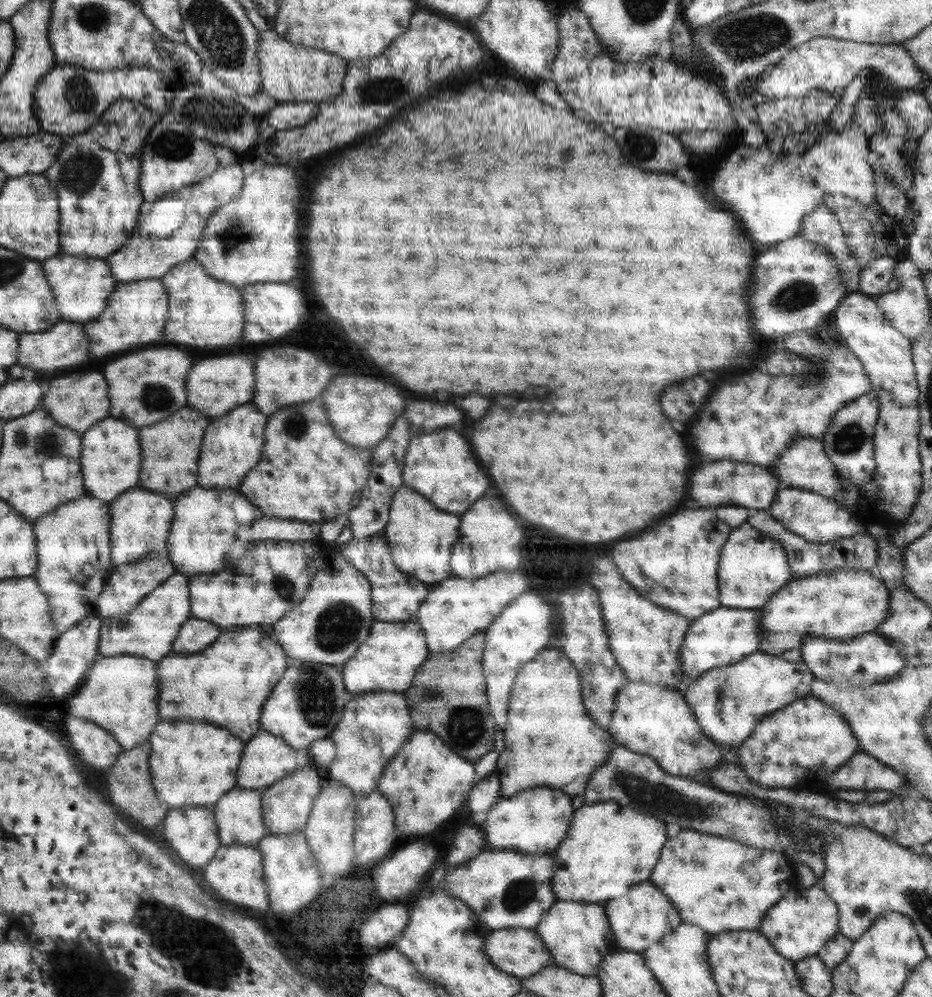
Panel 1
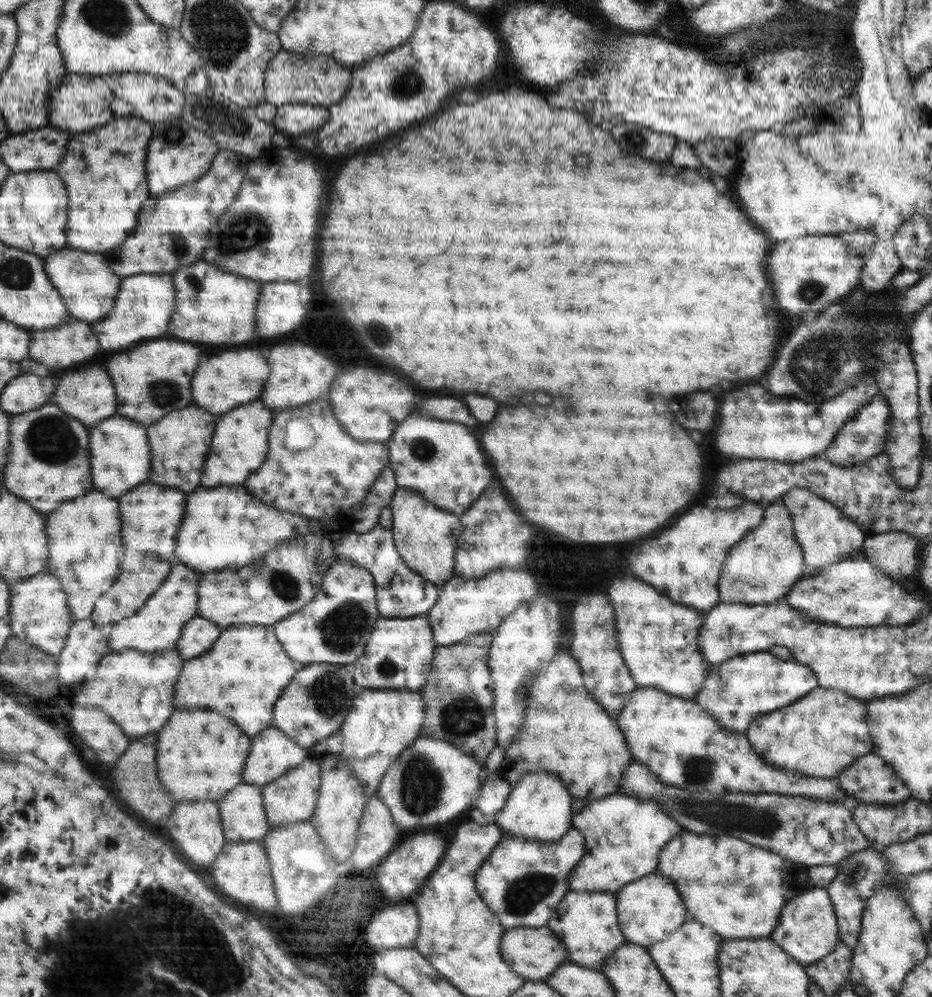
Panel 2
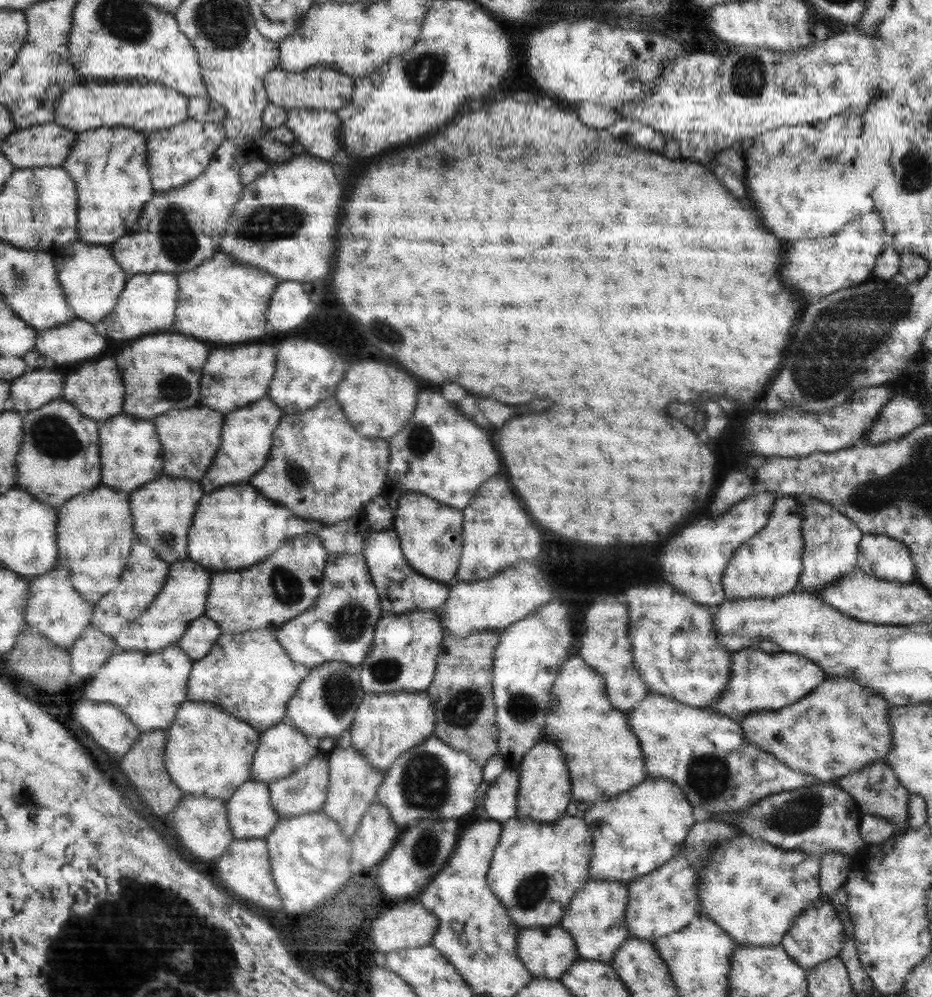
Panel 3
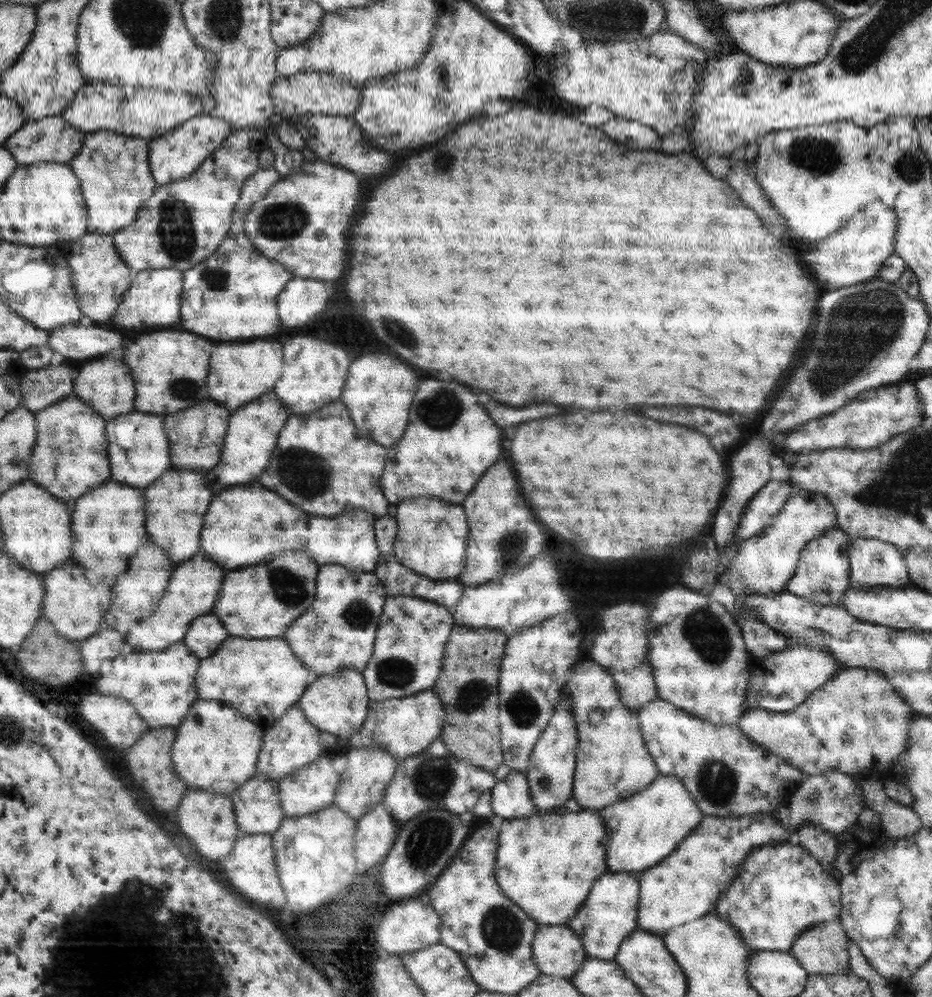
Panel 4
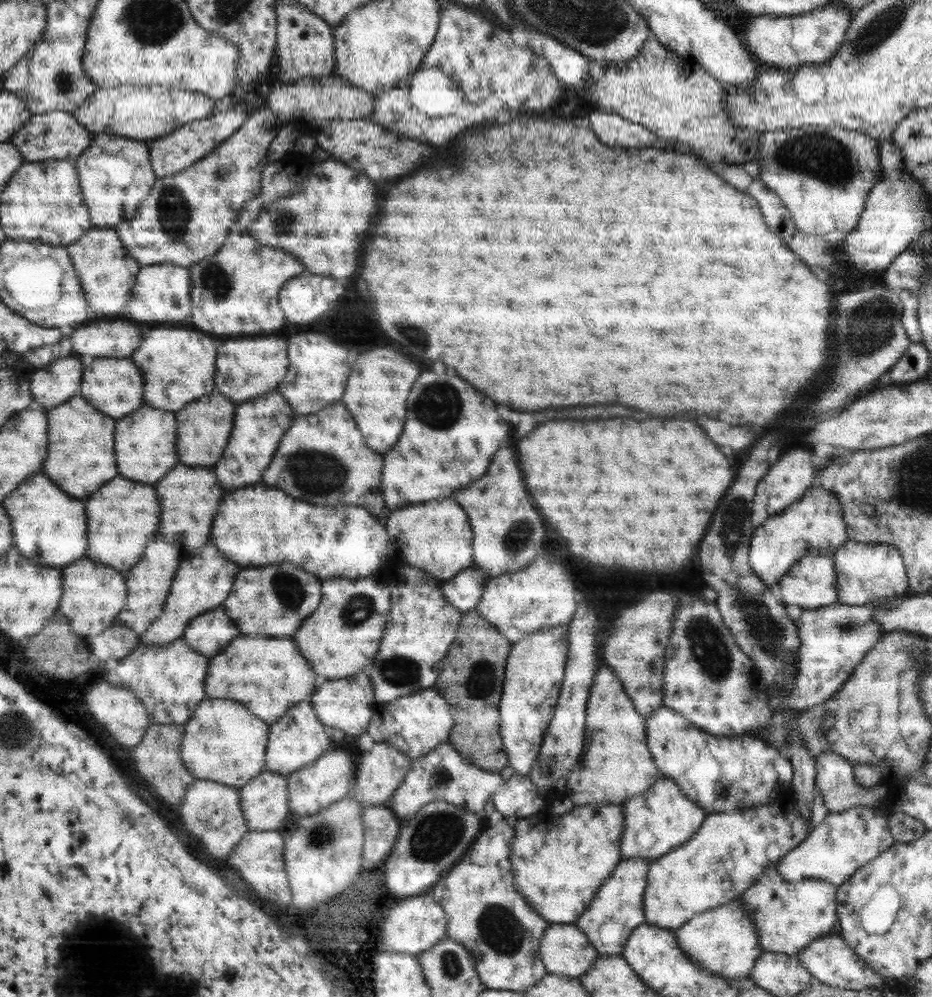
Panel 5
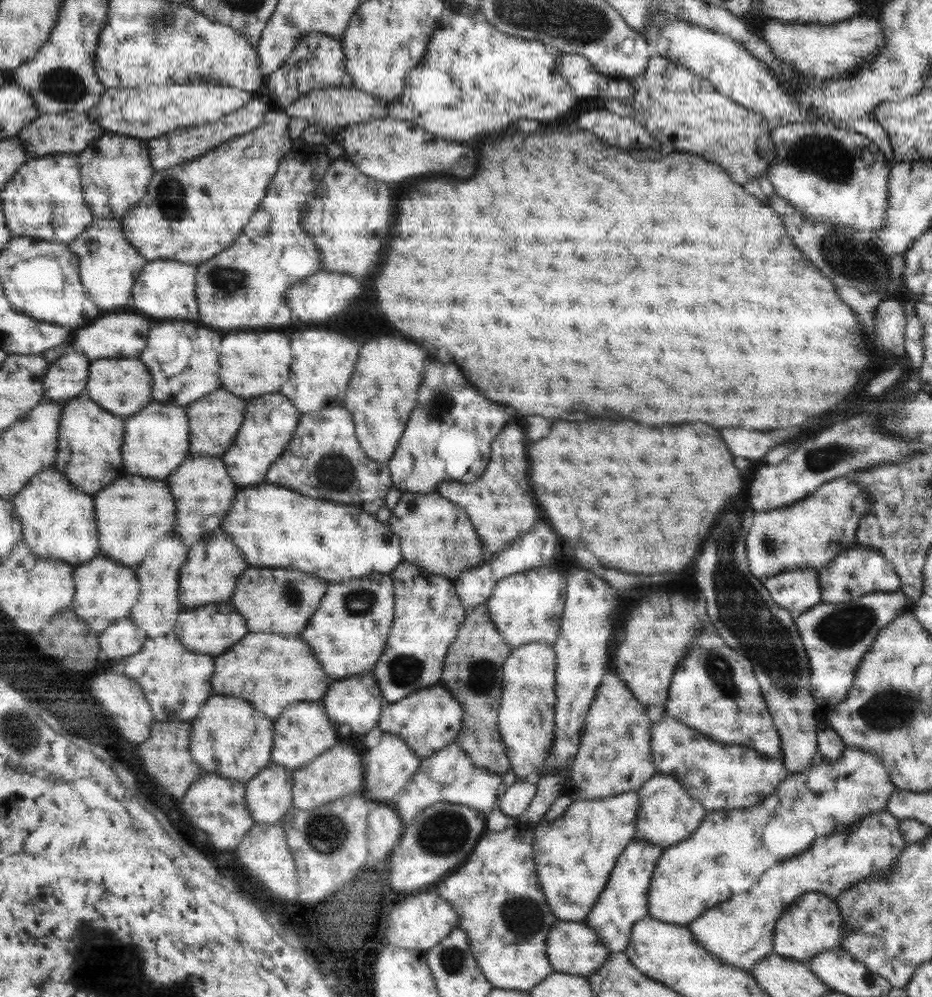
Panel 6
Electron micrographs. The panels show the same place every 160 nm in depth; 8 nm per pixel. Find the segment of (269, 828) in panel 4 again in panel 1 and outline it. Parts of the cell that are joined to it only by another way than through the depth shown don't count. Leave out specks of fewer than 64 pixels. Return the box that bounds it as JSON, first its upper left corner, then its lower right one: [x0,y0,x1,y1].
[209,786,267,846]

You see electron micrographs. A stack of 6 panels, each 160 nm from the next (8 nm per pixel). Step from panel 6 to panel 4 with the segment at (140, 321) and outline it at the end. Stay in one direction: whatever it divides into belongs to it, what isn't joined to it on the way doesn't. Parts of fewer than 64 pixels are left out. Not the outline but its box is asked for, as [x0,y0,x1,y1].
[46,323,126,362]

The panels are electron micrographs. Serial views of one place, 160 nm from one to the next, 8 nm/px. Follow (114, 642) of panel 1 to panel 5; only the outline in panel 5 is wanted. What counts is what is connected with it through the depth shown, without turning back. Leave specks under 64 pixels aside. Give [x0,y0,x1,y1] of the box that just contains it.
[138,543,239,645]

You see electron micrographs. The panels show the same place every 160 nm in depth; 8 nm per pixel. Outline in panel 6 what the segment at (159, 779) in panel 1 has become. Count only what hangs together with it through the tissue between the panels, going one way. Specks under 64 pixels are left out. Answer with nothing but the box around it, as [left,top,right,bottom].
[189,696,271,783]

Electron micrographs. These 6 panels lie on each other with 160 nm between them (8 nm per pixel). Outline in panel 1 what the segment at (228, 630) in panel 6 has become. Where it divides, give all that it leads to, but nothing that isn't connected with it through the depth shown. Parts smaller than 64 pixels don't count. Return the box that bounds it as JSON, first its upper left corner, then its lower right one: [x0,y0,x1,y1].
[172,618,221,654]

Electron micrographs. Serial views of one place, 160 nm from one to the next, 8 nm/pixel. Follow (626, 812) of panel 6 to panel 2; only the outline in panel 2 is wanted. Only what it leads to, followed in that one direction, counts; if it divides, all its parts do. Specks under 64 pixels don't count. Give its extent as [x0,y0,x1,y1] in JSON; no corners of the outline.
[473,827,583,928]

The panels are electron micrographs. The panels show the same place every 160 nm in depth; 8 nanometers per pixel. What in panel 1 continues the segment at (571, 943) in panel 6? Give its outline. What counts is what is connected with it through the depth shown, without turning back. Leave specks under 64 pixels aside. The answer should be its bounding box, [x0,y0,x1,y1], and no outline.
[482,927,551,980]

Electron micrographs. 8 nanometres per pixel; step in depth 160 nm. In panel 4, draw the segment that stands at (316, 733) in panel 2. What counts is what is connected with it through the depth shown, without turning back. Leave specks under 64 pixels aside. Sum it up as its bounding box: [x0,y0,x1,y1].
[295,668,368,742]

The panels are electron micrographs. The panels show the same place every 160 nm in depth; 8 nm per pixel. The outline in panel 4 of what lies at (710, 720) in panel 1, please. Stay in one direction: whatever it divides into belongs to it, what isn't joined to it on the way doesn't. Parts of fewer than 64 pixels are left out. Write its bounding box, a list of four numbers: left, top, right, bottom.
[744,641,841,712]

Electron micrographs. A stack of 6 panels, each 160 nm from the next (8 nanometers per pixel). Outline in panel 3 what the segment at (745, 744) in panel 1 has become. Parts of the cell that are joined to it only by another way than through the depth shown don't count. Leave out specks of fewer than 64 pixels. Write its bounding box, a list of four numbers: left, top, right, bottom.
[738,678,892,782]

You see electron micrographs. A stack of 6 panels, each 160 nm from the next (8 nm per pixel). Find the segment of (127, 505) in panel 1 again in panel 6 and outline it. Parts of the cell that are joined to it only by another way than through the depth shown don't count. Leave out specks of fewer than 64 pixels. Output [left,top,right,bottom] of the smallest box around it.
[166,456,237,548]

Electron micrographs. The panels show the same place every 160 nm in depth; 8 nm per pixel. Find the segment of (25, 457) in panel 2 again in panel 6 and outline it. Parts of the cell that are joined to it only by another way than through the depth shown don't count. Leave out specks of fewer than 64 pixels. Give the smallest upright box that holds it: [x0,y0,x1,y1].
[53,393,126,496]

